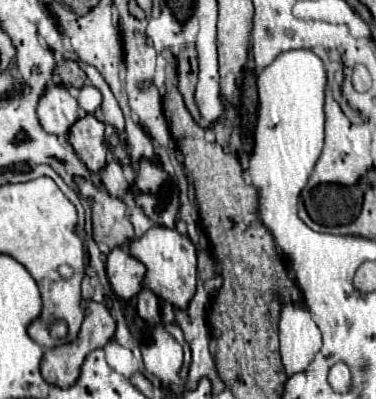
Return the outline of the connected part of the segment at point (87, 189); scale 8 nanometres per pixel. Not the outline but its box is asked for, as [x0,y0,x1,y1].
[73,177,133,253]

